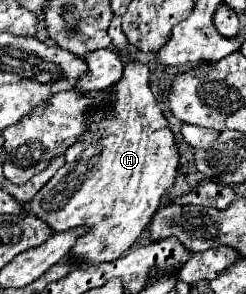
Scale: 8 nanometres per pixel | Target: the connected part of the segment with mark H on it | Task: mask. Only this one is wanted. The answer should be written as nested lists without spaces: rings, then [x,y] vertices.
[[[113,17],[108,35],[115,45],[115,51],[119,53],[121,61],[125,63],[123,67],[123,77],[113,85],[113,93],[109,97],[109,109],[93,109],[87,117],[87,131],[81,135],[77,143],[73,143],[65,151],[67,163],[53,175],[53,179],[33,197],[29,203],[21,203],[21,207],[27,213],[33,213],[39,217],[43,223],[49,225],[53,233],[63,233],[75,227],[89,227],[87,233],[83,233],[77,243],[69,251],[69,261],[77,265],[99,265],[99,263],[109,263],[119,259],[141,235],[141,231],[149,225],[151,217],[161,205],[161,197],[165,191],[173,185],[175,173],[177,173],[177,163],[179,163],[179,153],[175,147],[175,135],[171,133],[159,103],[155,101],[149,85],[149,67],[133,61],[129,57],[129,43],[125,33],[121,31],[121,17]]]

